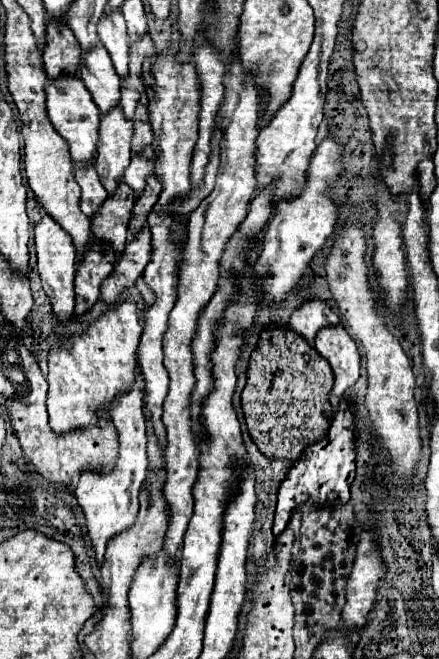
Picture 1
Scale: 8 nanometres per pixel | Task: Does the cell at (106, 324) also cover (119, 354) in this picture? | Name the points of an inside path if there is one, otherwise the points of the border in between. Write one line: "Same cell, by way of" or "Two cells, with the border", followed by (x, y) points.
Same cell, by way of (109, 339)

